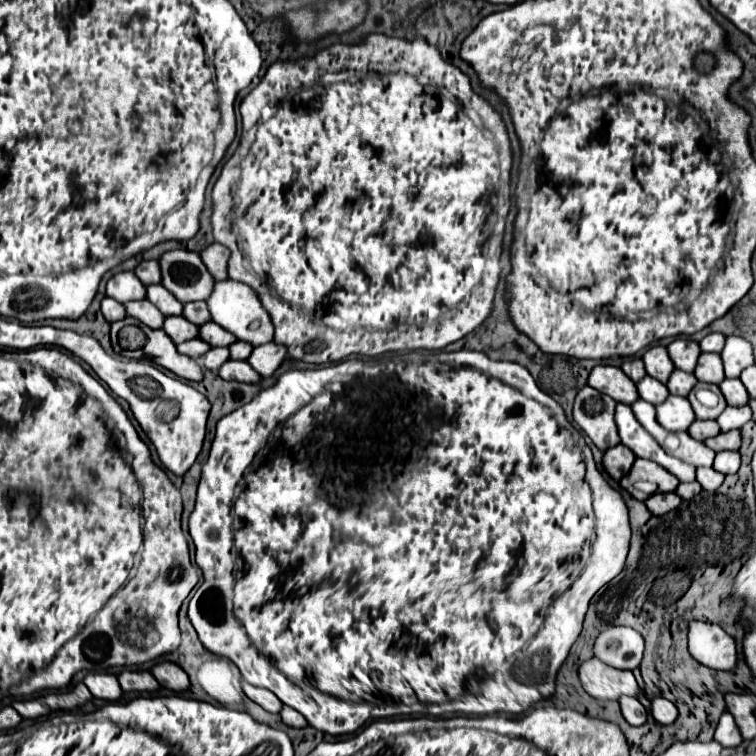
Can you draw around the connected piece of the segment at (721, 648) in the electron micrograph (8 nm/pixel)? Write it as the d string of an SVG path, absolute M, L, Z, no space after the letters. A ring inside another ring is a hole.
M691 621L689 623L689 653L703 665L711 669L731 671L737 663L735 645L731 645L731 637L713 623Z

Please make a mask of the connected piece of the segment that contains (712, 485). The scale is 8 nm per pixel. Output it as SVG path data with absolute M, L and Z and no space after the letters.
M699 467L697 469L697 481L701 483L701 487L705 491L715 491L721 487L723 483L723 475L717 473L715 469L709 469L709 467Z

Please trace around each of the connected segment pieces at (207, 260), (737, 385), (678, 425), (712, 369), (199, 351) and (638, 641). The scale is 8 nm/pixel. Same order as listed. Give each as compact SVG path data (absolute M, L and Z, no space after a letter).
M213 243L205 251L201 251L201 259L207 265L207 269L211 271L211 275L215 277L215 281L227 279L229 255L231 255L231 251L227 247L223 247L221 243Z
M725 379L719 385L719 389L725 395L727 405L731 405L731 407L741 407L741 405L749 403L749 393L747 393L745 385L741 383L741 379Z
M669 395L659 407L657 407L657 421L667 431L687 431L689 425L695 421L695 413L685 397Z
M703 353L703 355L699 357L697 369L695 369L695 377L697 377L699 381L703 381L703 383L715 383L715 385L719 385L719 383L725 379L721 355Z
M203 339L197 341L185 341L181 345L177 345L177 351L191 357L191 359L199 359L203 353L207 353L211 349L211 345L207 345Z
M609 627L595 641L595 657L617 669L635 669L643 659L643 637L631 627Z

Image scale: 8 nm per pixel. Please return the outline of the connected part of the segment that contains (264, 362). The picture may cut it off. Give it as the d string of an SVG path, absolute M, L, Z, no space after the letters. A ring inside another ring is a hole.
M265 343L253 349L253 353L249 355L249 363L251 367L261 375L261 377L271 377L277 367L283 363L287 355L287 347L279 345L279 343Z

